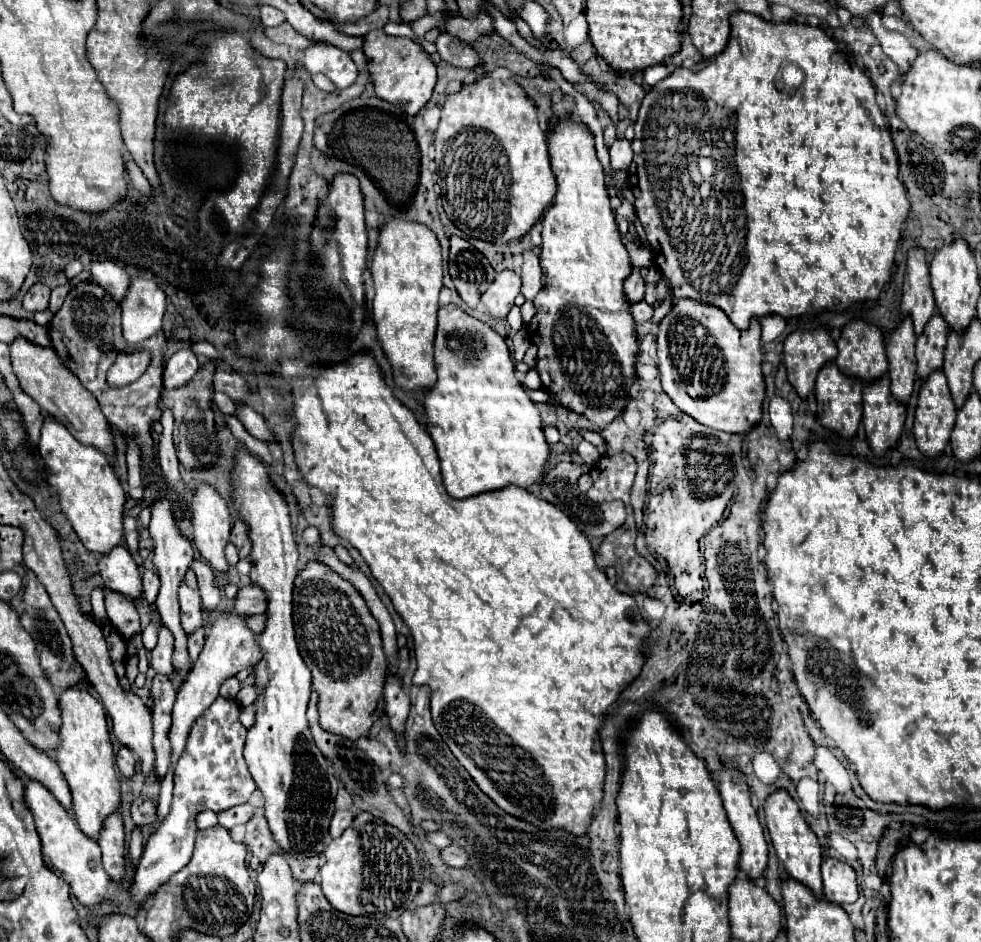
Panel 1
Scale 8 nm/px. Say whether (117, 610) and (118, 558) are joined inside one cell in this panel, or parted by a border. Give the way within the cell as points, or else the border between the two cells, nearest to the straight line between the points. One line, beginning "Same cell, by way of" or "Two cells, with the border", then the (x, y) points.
Two cells, with the border (108, 588), (110, 590), (113, 590), (114, 592), (119, 592), (120, 594), (127, 596), (127, 599), (132, 599), (133, 601)

